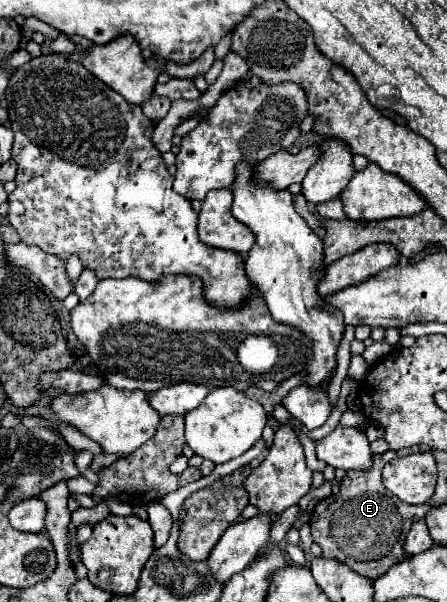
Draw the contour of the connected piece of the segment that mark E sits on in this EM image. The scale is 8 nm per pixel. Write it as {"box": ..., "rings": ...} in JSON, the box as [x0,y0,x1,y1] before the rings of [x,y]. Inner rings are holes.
{"box":[310,446,430,578],"rings":[[[412,446],[408,450],[388,450],[380,456],[372,456],[372,468],[370,470],[348,470],[342,478],[340,494],[324,498],[316,504],[312,516],[310,516],[310,528],[312,528],[312,540],[322,546],[326,558],[336,558],[338,562],[344,562],[350,566],[350,570],[366,576],[366,578],[378,578],[400,562],[402,558],[402,532],[408,532],[412,522],[418,518],[424,518],[424,514],[430,508],[428,504],[422,506],[410,506],[402,500],[398,500],[394,494],[390,494],[382,484],[382,468],[392,458],[412,454],[412,452],[424,452],[430,450],[428,446]]]}

